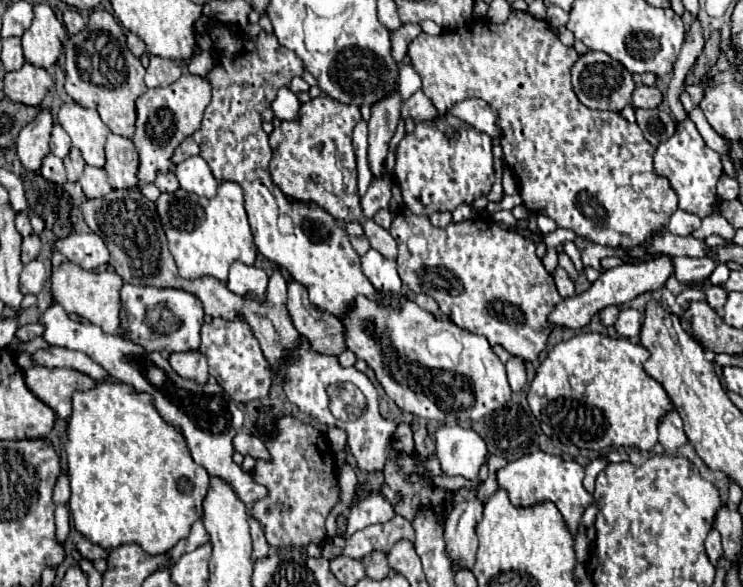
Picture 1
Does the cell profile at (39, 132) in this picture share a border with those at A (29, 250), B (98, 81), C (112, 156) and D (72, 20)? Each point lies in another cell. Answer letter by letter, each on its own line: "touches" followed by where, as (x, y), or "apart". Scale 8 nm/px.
A: apart
B: apart
C: apart
D: apart

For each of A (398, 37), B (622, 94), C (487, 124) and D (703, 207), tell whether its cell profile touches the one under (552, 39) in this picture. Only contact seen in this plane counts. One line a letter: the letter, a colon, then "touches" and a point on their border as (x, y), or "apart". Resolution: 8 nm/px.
A: touches (411, 41)
B: touches (579, 99)
C: touches (487, 103)
D: touches (665, 177)

